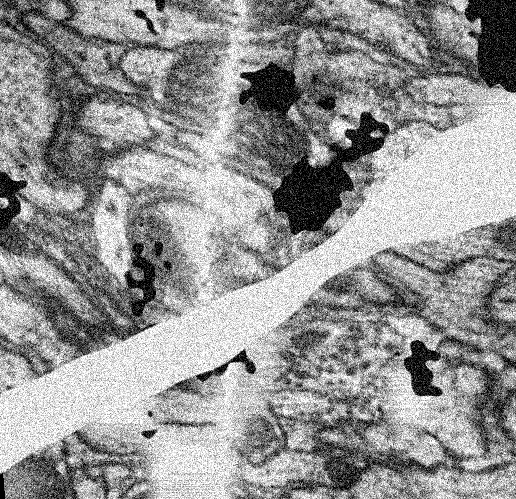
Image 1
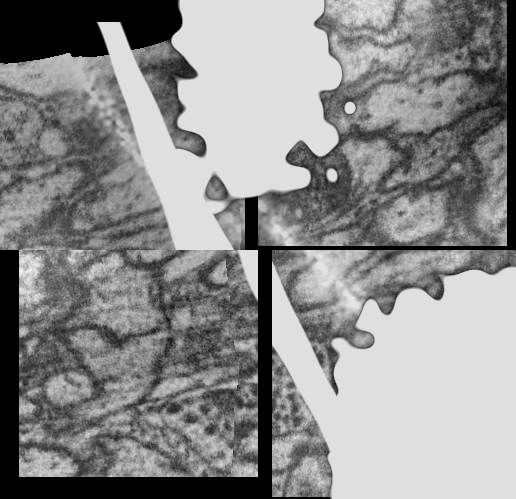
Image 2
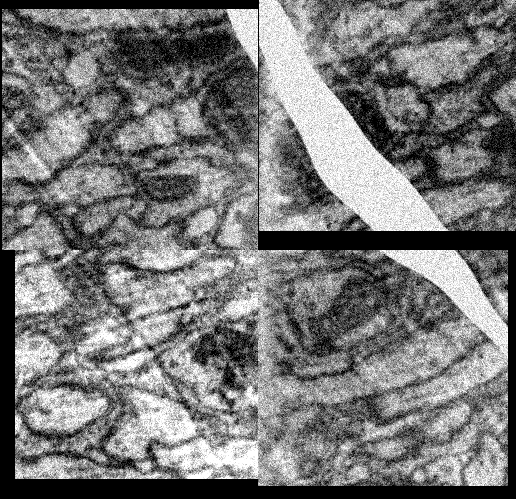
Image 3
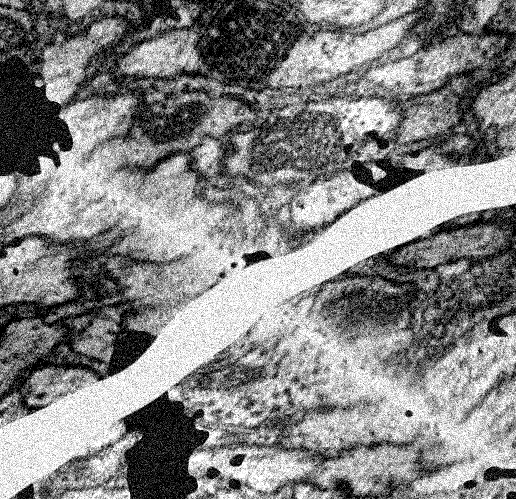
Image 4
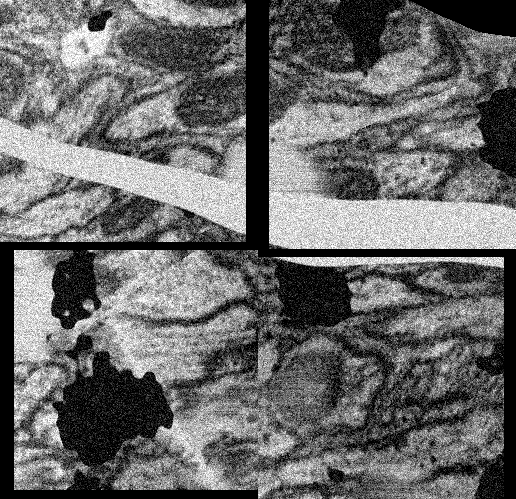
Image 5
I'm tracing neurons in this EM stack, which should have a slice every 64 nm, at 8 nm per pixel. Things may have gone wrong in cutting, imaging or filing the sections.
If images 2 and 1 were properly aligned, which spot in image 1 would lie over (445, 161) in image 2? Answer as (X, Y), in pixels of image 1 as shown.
(69, 66)

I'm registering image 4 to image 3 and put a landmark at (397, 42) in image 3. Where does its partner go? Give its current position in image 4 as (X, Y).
(363, 65)

